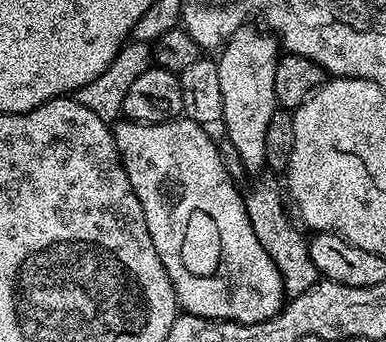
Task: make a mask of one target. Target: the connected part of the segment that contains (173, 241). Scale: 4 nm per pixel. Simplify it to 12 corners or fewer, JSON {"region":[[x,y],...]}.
{"region":[[113,129],[178,306],[286,300],[210,130]]}

